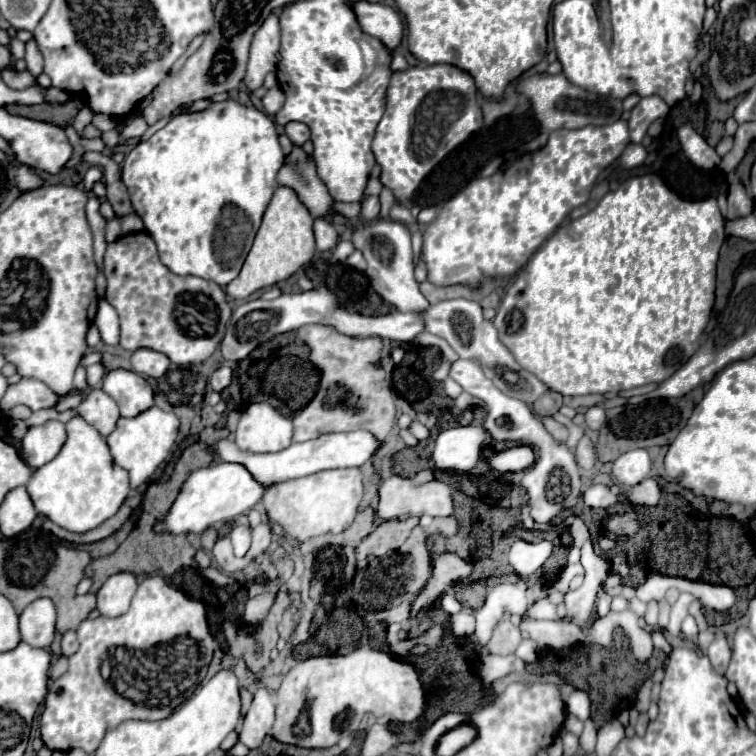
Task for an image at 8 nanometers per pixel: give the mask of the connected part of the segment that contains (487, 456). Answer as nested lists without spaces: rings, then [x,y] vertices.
[[[485,445],[483,451],[481,451],[481,457],[497,473],[523,471],[523,469],[531,467],[533,461],[535,461],[533,449],[527,447],[527,445],[515,445],[515,447],[501,449],[501,451],[495,451],[489,445]]]

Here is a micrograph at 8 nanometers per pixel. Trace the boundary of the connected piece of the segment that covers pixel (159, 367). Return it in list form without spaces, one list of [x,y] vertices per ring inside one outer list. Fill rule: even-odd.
[[[137,349],[133,351],[131,355],[131,365],[133,365],[133,371],[143,375],[143,377],[163,377],[169,369],[169,357],[159,353],[159,351],[153,351],[153,349]]]

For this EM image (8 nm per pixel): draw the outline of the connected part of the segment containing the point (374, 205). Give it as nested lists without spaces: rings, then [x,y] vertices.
[[[367,197],[361,201],[361,219],[363,221],[375,221],[379,215],[379,197]]]

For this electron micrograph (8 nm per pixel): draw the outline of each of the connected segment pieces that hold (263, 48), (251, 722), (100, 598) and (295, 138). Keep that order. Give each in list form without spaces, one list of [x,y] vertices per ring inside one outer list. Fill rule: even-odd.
[[[271,13],[263,21],[263,25],[255,31],[253,41],[251,41],[251,55],[249,55],[249,63],[247,63],[247,75],[243,79],[249,91],[261,87],[265,75],[269,71],[275,71],[277,51],[279,51],[279,37],[281,37],[279,17],[275,13]]]
[[[263,687],[257,689],[253,703],[245,715],[243,729],[239,733],[239,741],[243,741],[249,749],[257,749],[263,743],[265,735],[271,731],[273,715],[275,715],[273,695]]]
[[[133,573],[111,575],[97,591],[97,609],[103,617],[119,617],[127,613],[129,603],[137,589],[137,577]]]
[[[297,121],[285,125],[285,135],[287,135],[287,137],[293,141],[293,145],[297,145],[297,147],[303,147],[303,145],[309,141],[309,129],[307,129],[307,125],[297,123]]]

